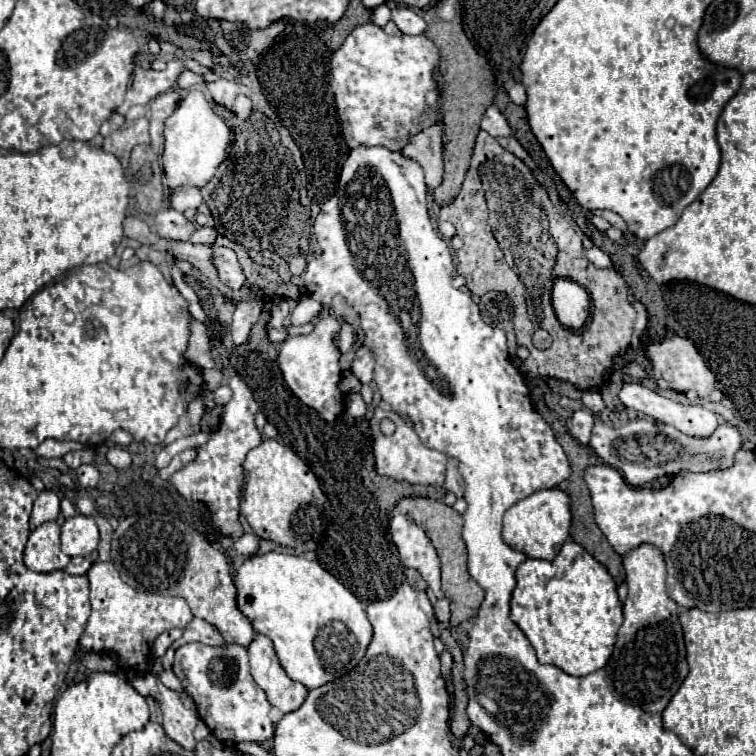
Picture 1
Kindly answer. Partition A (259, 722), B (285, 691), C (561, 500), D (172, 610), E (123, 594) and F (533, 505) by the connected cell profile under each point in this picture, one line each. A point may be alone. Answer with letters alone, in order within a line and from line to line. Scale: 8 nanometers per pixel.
A
B
C F
D E

